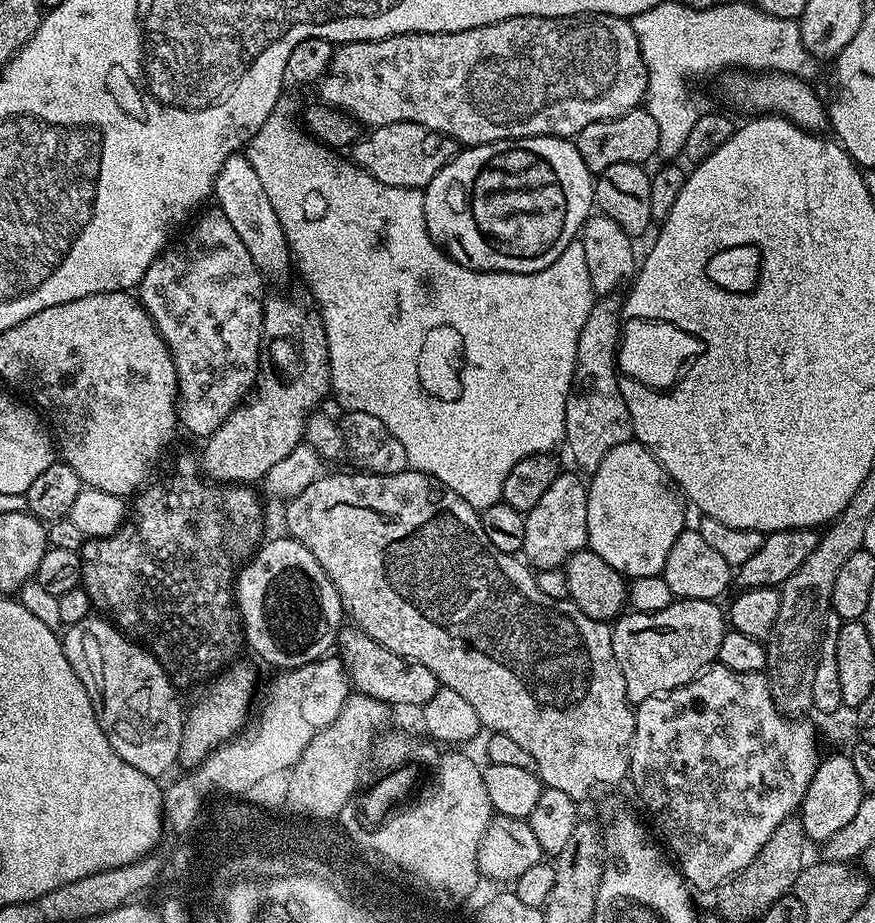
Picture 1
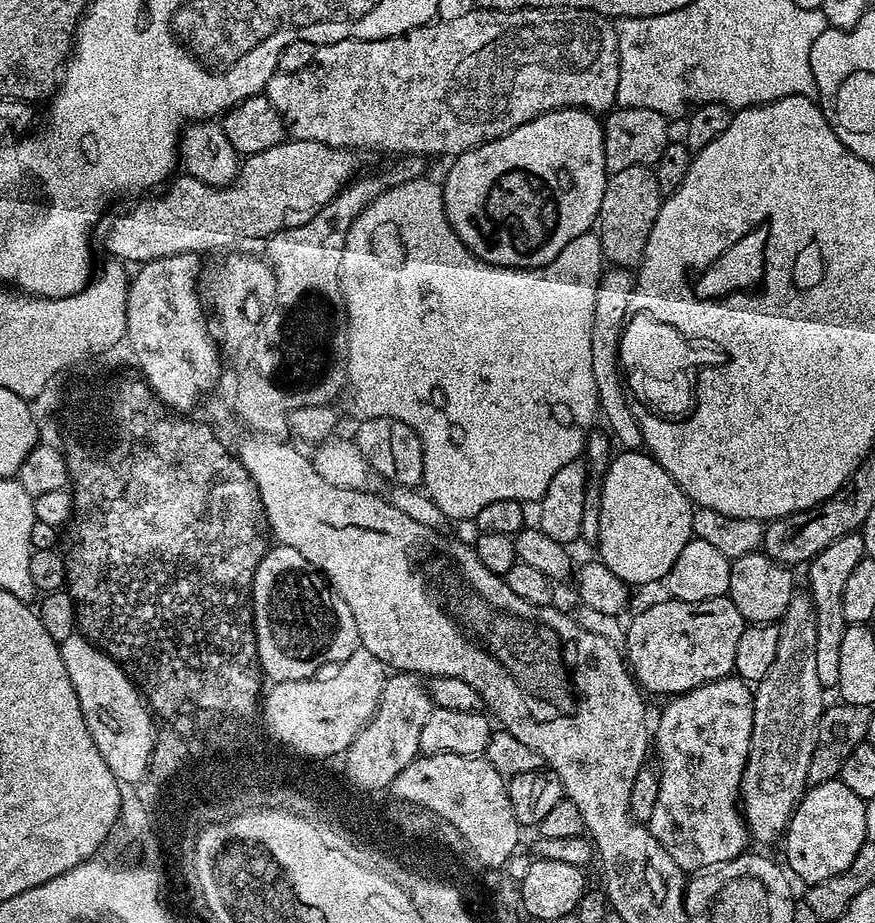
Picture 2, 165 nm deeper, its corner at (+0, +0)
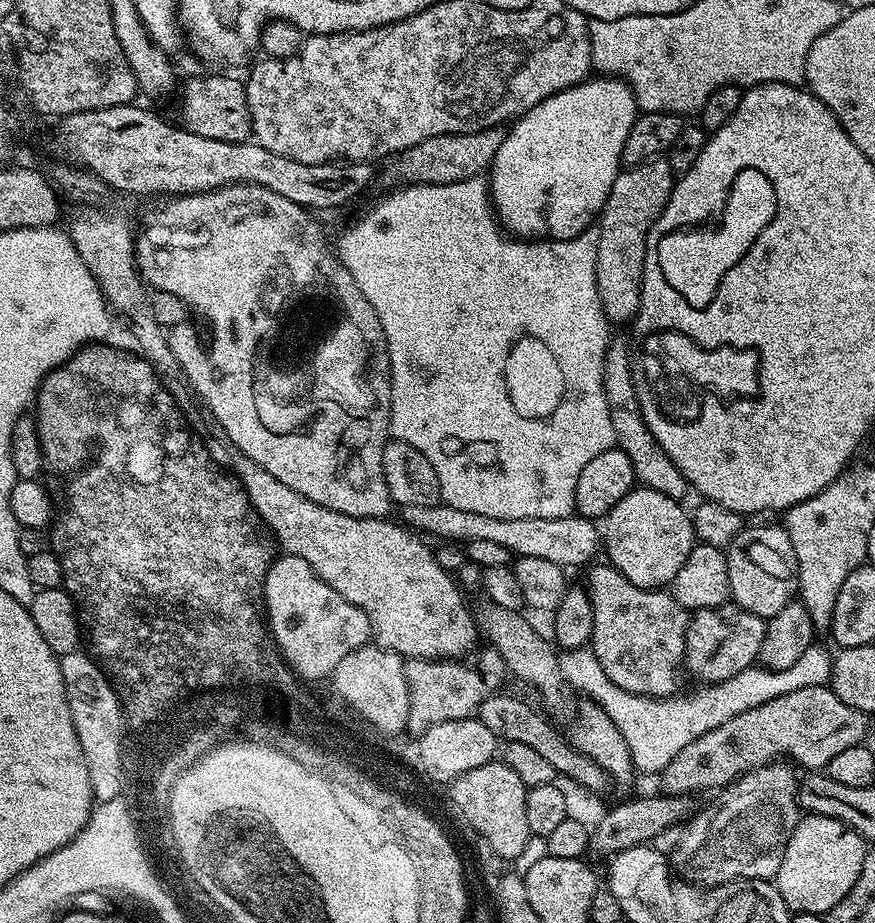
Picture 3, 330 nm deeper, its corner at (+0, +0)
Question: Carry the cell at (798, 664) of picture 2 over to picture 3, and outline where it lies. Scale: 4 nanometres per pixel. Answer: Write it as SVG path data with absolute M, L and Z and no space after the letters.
M773 762L762 768L755 768L753 772L745 772L737 780L727 784L725 788L719 789L716 801L709 808L704 808L695 813L687 821L680 835L678 846L670 854L670 864L683 879L695 882L700 886L711 886L714 884L728 884L732 880L772 880L778 874L778 866L782 866L782 854L786 850L786 842L790 842L790 834L794 834L794 826L800 820L802 809L798 803L798 776L791 772L793 769L784 762Z

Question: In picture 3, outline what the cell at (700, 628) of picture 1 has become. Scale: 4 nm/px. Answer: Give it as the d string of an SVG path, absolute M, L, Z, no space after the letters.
M732 602L723 604L721 608L704 608L701 612L692 612L684 643L687 675L689 672L705 680L705 685L715 686L753 667L762 648L765 623L765 617L750 614Z

